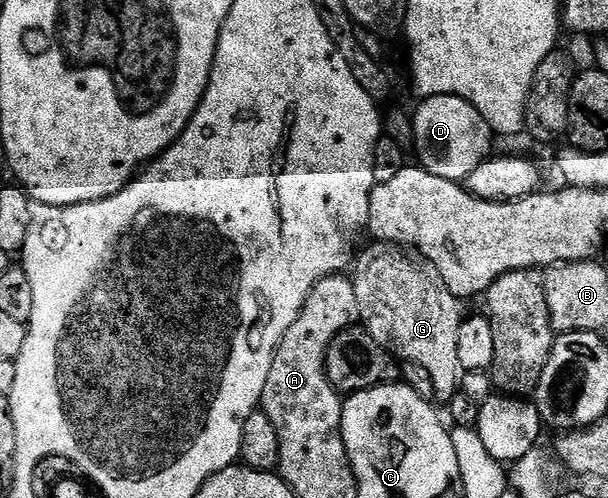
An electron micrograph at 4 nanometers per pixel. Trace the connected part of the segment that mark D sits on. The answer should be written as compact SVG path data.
M441 94L424 98L419 104L412 116L418 164L435 177L463 181L490 156L492 127L465 98Z

